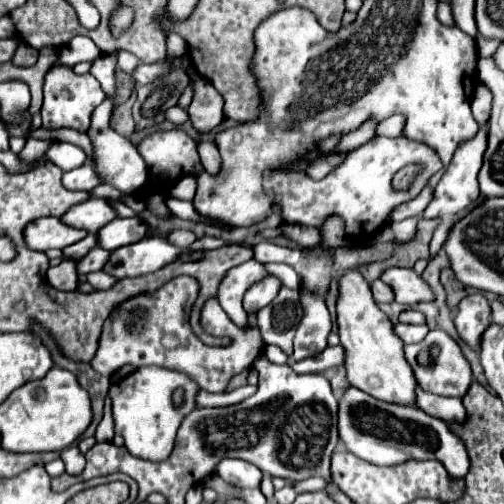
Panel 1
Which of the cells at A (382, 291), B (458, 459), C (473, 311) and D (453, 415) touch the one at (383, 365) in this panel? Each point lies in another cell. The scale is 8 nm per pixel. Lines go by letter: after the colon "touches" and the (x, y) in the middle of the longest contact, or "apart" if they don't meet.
A: touches (372, 295)
B: touches (378, 398)
C: apart
D: touches (415, 396)

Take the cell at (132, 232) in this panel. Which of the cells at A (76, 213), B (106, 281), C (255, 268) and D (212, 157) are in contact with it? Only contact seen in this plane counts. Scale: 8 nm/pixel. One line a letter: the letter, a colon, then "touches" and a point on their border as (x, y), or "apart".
A: touches (105, 224)
B: apart
C: apart
D: apart

